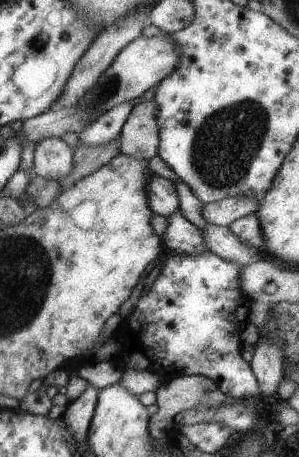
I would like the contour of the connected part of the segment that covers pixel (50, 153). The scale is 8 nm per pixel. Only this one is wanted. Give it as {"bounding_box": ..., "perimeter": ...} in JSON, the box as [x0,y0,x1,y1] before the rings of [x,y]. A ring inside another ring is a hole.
{"bounding_box":[33,138,73,180],"perimeter":[[[44,138],[35,142],[33,173],[39,178],[59,180],[71,172],[73,149],[60,138]]]}

